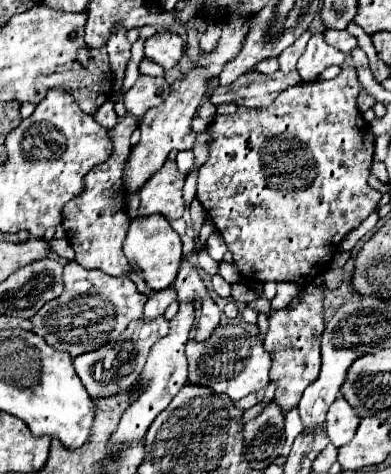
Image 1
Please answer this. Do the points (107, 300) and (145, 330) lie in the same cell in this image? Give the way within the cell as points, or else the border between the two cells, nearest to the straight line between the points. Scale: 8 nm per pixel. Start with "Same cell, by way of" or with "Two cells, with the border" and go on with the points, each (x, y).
Two cells, with the border (86, 353), (96, 351), (96, 349), (103, 347), (106, 343), (117, 339), (131, 322), (136, 322), (138, 319), (143, 318)

